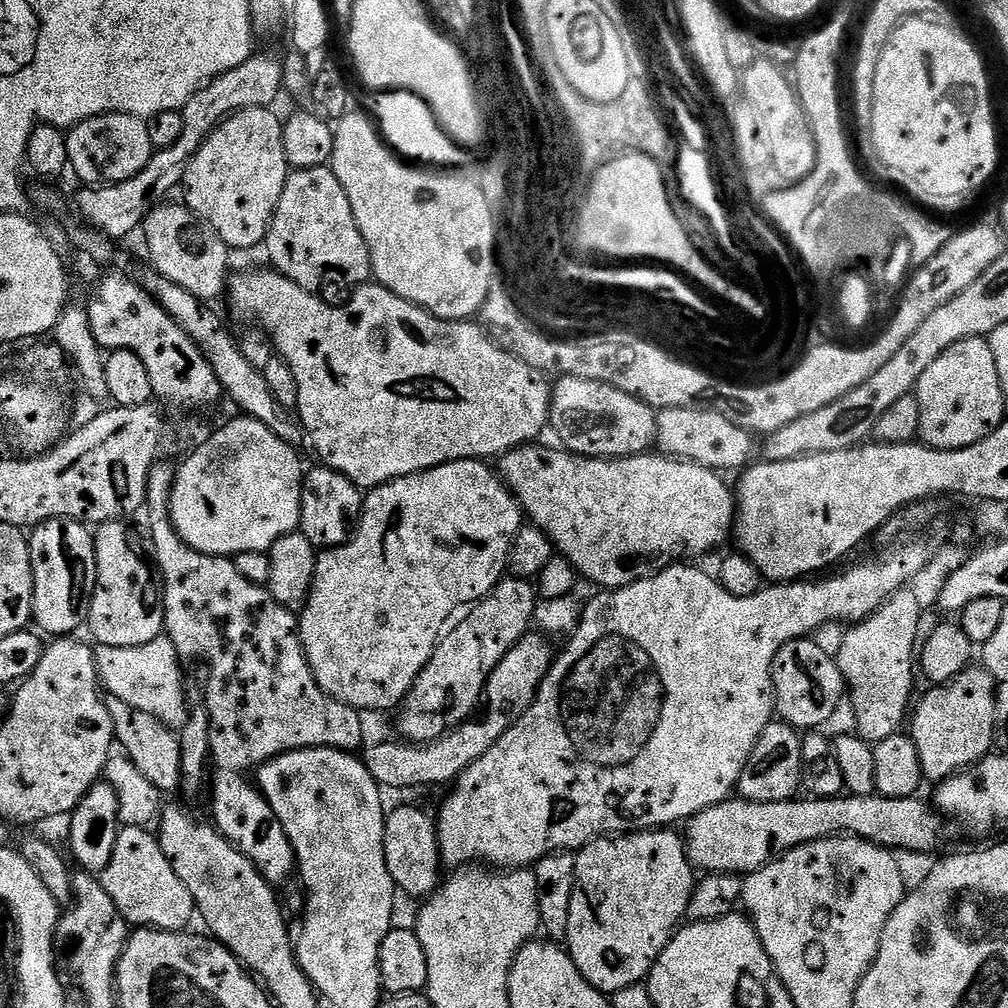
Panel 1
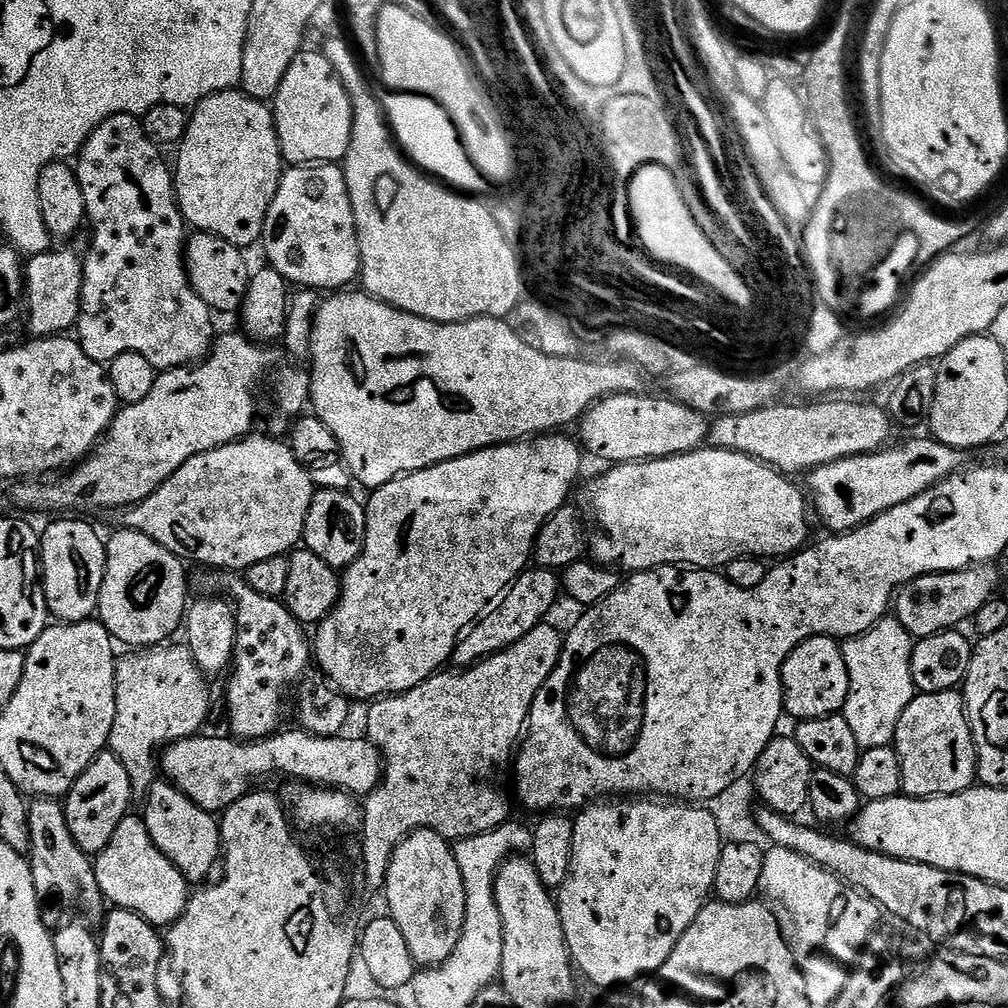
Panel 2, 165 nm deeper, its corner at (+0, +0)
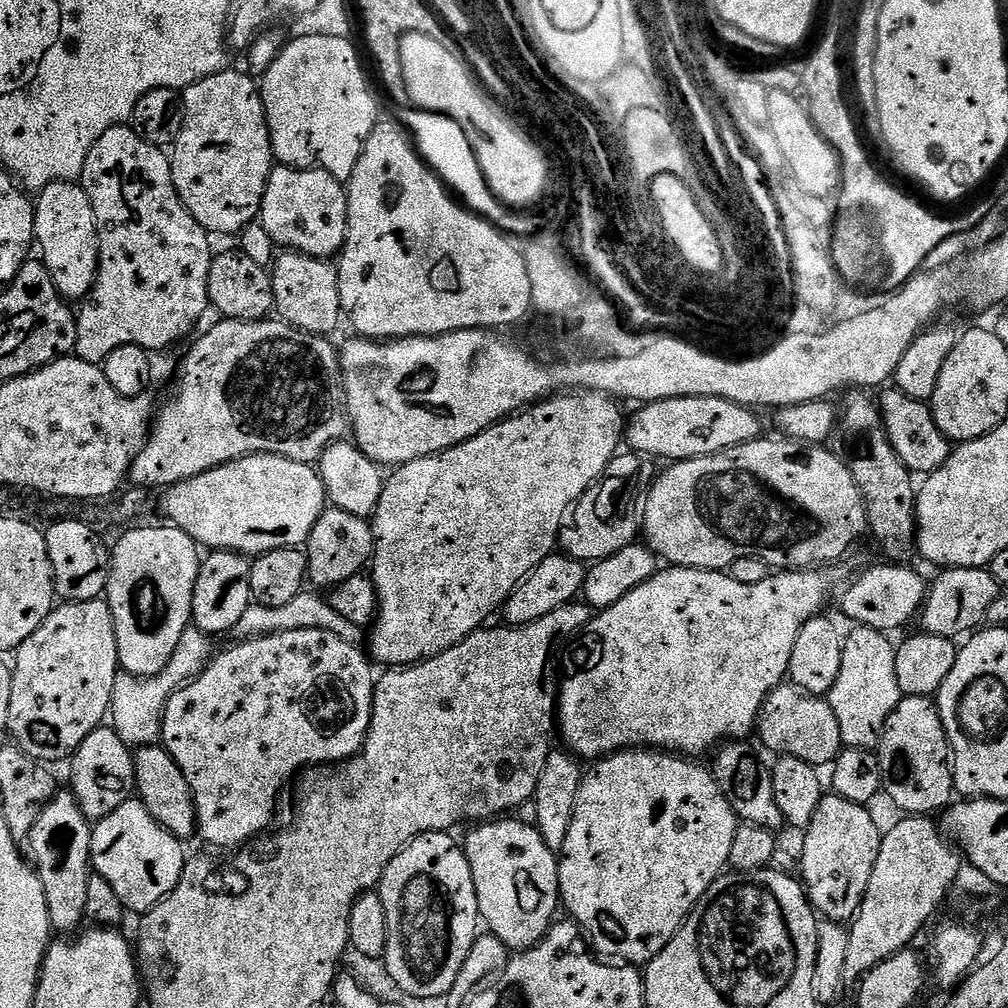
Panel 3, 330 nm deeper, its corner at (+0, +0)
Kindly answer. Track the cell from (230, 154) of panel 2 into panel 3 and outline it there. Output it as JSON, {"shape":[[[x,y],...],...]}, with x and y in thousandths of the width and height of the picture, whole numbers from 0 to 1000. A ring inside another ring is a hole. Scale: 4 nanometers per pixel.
{"shape":[[[223,69],[212,73],[208,77],[200,77],[200,81],[192,81],[192,85],[182,88],[183,120],[181,121],[181,129],[177,133],[174,143],[170,144],[169,158],[171,160],[171,184],[177,188],[177,192],[181,196],[181,200],[185,204],[187,211],[191,214],[206,231],[214,233],[215,230],[218,234],[233,235],[245,222],[251,221],[251,219],[257,215],[260,196],[264,192],[266,178],[272,166],[272,156],[270,153],[270,138],[268,137],[268,129],[266,128],[264,109],[258,96],[258,88],[255,80],[253,78],[250,80],[249,77],[251,78],[251,76],[247,74],[245,70],[242,70],[243,72],[230,70],[231,69]]]}

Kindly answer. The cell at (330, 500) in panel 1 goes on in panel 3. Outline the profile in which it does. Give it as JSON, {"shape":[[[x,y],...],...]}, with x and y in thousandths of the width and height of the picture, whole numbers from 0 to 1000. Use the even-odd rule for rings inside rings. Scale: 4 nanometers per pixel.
{"shape":[[[325,502],[312,518],[312,526],[304,541],[306,569],[311,579],[317,585],[328,585],[333,580],[351,573],[351,569],[361,567],[366,563],[369,545],[373,539],[369,533],[369,521],[360,512],[343,510],[343,506]]]}

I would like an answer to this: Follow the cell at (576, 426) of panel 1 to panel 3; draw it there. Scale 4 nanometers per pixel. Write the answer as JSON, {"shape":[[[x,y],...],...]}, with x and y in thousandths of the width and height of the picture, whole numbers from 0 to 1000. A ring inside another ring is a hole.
{"shape":[[[682,393],[681,395],[665,395],[664,397],[654,397],[648,401],[640,401],[630,406],[631,410],[626,410],[625,416],[621,421],[621,440],[626,447],[634,450],[636,453],[644,454],[643,452],[656,452],[659,458],[670,458],[672,456],[684,456],[685,454],[696,454],[704,450],[712,450],[721,444],[727,444],[733,440],[742,440],[746,437],[755,436],[756,429],[754,429],[754,417],[747,406],[737,402],[724,399],[720,395],[708,395],[707,393]]]}

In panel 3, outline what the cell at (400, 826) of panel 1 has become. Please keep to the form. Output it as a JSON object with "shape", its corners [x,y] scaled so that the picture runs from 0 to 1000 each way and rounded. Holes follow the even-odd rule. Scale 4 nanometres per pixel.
{"shape":[[[424,825],[411,831],[383,859],[375,878],[385,920],[379,953],[386,970],[408,991],[443,988],[478,917],[464,848],[450,830]]]}

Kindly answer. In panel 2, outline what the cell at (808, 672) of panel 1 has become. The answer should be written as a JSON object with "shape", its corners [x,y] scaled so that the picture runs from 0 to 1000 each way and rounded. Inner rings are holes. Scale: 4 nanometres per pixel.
{"shape":[[[806,631],[800,637],[796,637],[780,653],[774,672],[778,682],[778,704],[783,711],[787,710],[787,715],[807,714],[836,707],[837,697],[843,685],[843,673],[837,656],[837,644],[826,632]]]}

